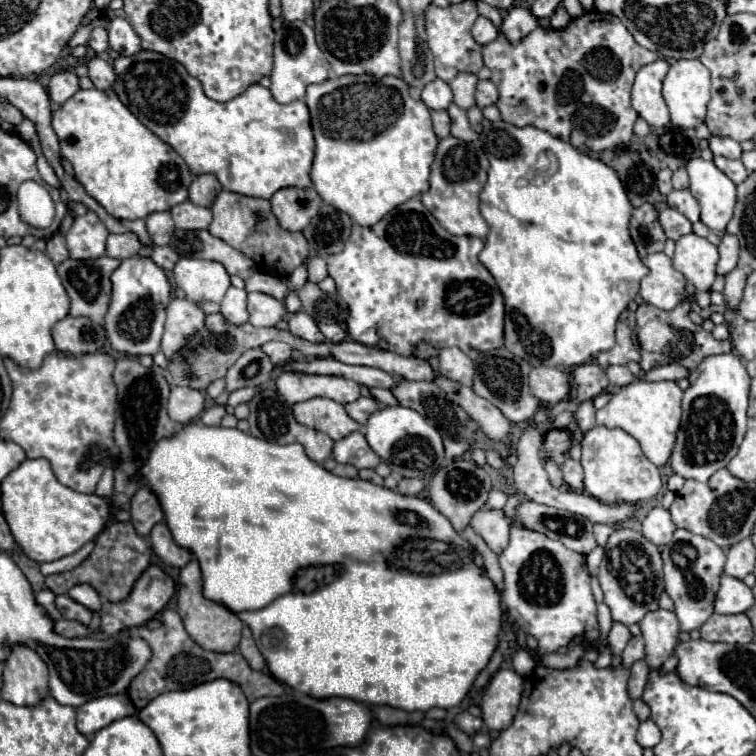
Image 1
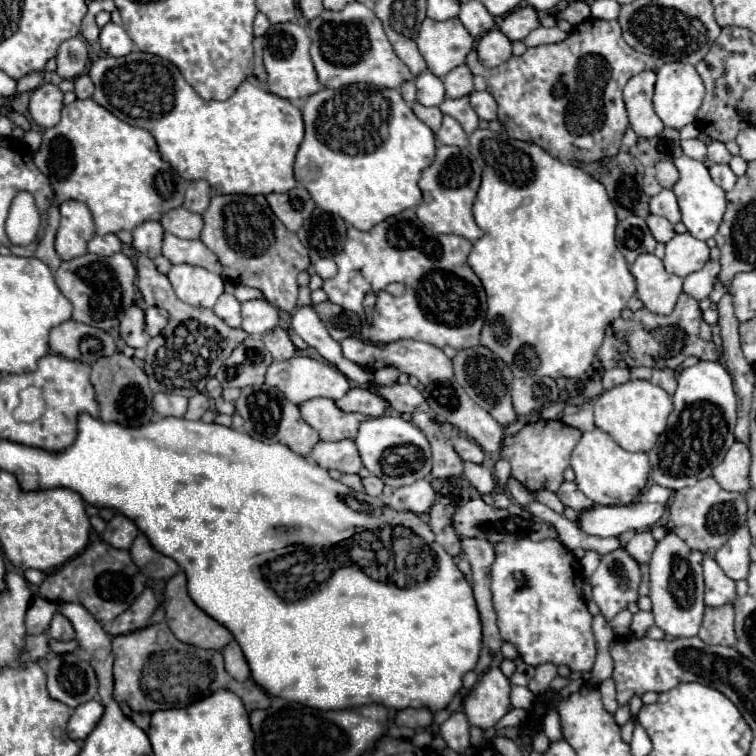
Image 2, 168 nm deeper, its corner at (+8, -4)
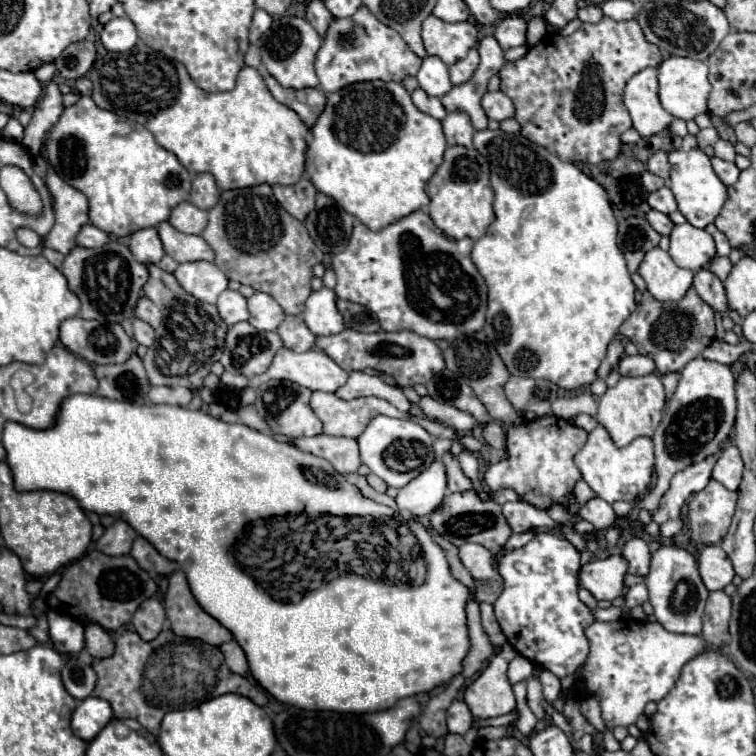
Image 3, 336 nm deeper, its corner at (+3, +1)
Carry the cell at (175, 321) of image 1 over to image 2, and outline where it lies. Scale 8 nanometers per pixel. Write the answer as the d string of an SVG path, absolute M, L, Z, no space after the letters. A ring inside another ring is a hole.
M155 306L145 308L145 322L147 322L147 330L151 336L157 336L165 328L167 318L169 318L169 314L161 308L155 308Z

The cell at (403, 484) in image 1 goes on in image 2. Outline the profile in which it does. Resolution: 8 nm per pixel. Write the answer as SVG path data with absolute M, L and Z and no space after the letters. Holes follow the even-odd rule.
M417 480L417 484L393 490L389 506L393 510L407 510L415 514L425 514L433 506L435 490L429 480Z

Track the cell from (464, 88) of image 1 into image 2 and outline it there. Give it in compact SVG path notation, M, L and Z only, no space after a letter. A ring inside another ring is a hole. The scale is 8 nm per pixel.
M461 64L461 68L453 68L453 72L443 76L443 84L449 98L461 98L473 92L473 74L467 64Z

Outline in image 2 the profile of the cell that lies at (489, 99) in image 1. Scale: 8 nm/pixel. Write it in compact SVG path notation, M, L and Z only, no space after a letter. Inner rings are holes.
M473 92L471 106L481 120L487 120L487 122L497 120L497 102L489 92Z

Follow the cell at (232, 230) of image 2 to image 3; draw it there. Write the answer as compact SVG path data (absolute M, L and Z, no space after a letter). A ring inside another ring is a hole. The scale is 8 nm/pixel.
M270 185L224 191L220 201L208 211L210 221L202 237L216 253L216 265L242 285L274 297L288 315L300 315L312 293L312 267L322 261L322 251L314 247L302 221L286 213L272 195Z

